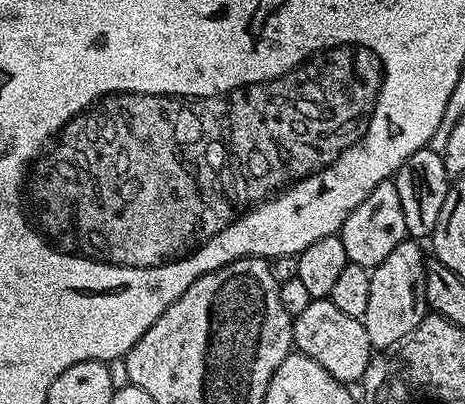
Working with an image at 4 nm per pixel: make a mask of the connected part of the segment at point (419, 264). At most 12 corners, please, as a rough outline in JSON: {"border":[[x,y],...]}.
{"border":[[412,238],[371,269],[362,319],[392,350],[429,315],[426,255]]}

